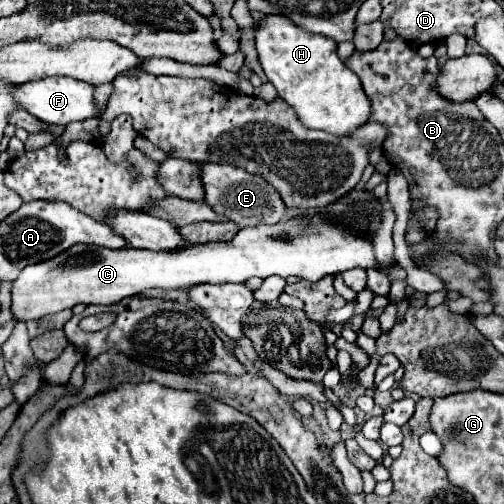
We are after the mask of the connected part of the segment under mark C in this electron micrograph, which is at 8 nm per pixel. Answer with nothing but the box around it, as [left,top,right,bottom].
[11,212,399,320]

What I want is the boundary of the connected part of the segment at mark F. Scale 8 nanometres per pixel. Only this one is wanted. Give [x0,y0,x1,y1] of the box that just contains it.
[13,78,97,126]

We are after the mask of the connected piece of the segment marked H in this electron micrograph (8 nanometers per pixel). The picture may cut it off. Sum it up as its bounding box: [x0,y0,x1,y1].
[255,16,371,136]

